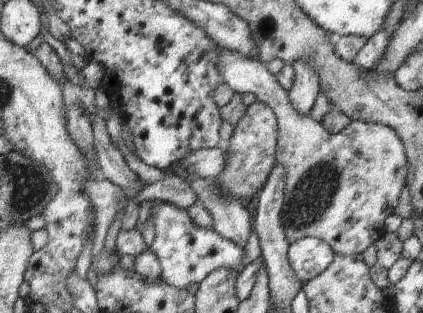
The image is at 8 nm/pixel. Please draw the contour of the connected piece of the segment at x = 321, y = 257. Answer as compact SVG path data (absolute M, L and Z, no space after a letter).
M315 237L299 239L288 247L289 264L302 284L327 270L333 257L331 247Z

